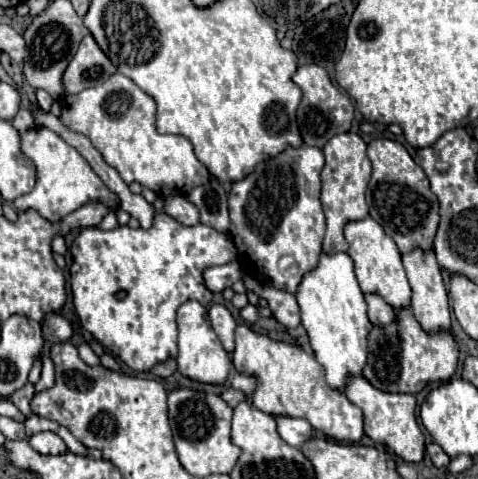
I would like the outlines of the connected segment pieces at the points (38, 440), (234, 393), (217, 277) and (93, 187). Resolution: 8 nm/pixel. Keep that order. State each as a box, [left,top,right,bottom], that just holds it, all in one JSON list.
[[29,431,67,455],[221,387,245,407],[203,261,241,293],[13,127,119,221]]

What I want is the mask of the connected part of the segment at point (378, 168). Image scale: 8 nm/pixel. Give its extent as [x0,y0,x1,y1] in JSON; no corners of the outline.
[367,139,439,253]

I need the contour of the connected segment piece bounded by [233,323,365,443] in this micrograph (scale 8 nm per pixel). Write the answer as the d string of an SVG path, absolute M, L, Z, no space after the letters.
M239 323L235 331L233 365L239 373L257 379L257 387L251 393L253 409L259 409L271 417L307 419L313 429L337 441L359 443L365 435L363 411L353 405L341 391L327 387L325 369L315 361L313 355L305 353L299 345L269 339L251 331L245 323Z

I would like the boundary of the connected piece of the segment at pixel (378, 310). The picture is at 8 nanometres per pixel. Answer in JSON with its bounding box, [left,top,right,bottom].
[365,295,395,327]

